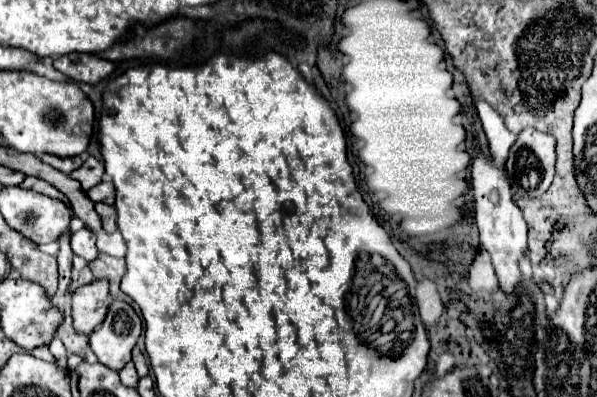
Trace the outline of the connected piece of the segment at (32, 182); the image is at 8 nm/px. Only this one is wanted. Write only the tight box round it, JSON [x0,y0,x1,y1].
[22,177,72,209]

